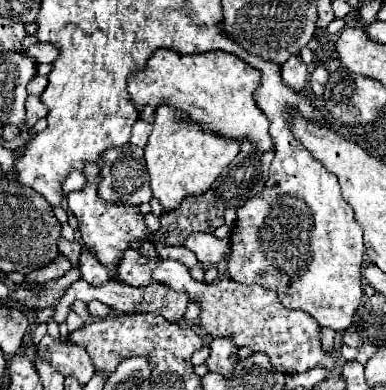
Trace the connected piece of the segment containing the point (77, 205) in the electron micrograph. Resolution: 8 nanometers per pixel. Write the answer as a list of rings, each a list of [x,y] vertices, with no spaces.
[[[99,179],[95,183],[85,183],[85,187],[81,191],[69,193],[67,201],[69,201],[69,209],[73,211],[73,215],[79,221],[79,231],[81,231],[81,239],[83,239],[85,247],[109,271],[109,277],[117,279],[117,267],[121,263],[123,253],[131,247],[133,239],[143,241],[145,237],[149,237],[149,231],[147,231],[137,207],[119,207],[119,205],[103,203],[103,199],[99,199],[99,195],[97,195],[97,183],[99,183]]]

